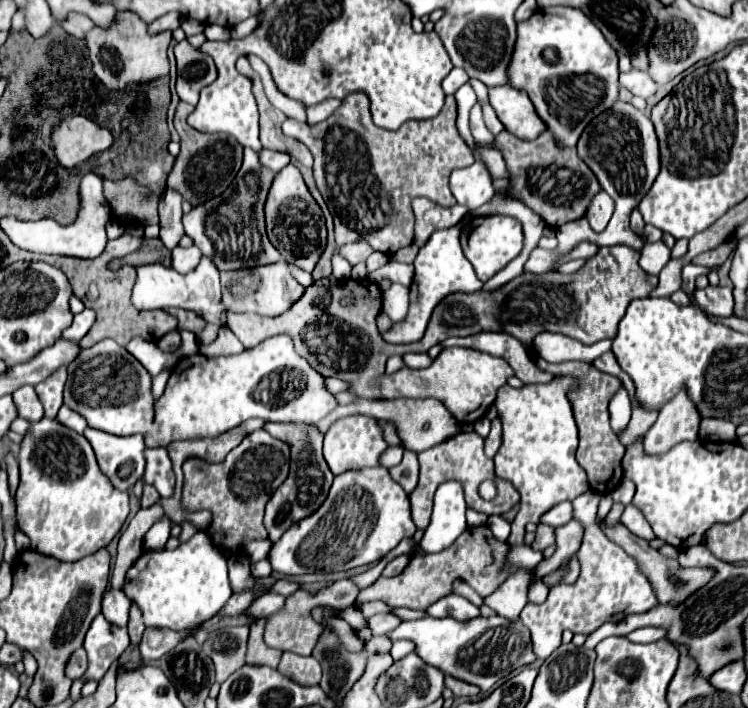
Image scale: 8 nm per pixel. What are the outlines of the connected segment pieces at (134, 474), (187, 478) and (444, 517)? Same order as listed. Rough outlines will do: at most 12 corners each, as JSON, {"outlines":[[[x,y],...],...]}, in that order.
{"outlines":[[[88,427],[100,469],[120,491],[144,475],[144,435]],[[250,433],[222,463],[184,463],[184,507],[214,513],[210,537],[236,553],[266,539],[264,507],[290,447]],[[444,481],[420,549],[440,553],[468,527],[462,485]]]}

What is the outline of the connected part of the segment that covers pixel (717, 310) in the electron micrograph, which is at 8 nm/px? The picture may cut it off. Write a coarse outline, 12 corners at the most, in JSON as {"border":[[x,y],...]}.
{"border":[[696,289],[700,309],[714,317],[732,315],[732,289]]}

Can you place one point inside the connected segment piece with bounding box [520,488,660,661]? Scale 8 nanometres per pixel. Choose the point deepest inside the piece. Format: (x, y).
(609, 587)

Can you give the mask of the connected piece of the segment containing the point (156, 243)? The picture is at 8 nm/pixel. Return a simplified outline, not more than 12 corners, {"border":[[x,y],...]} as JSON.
{"border":[[144,239],[136,253],[110,261],[110,269],[120,265],[164,263],[170,267],[170,251],[160,239]]}

